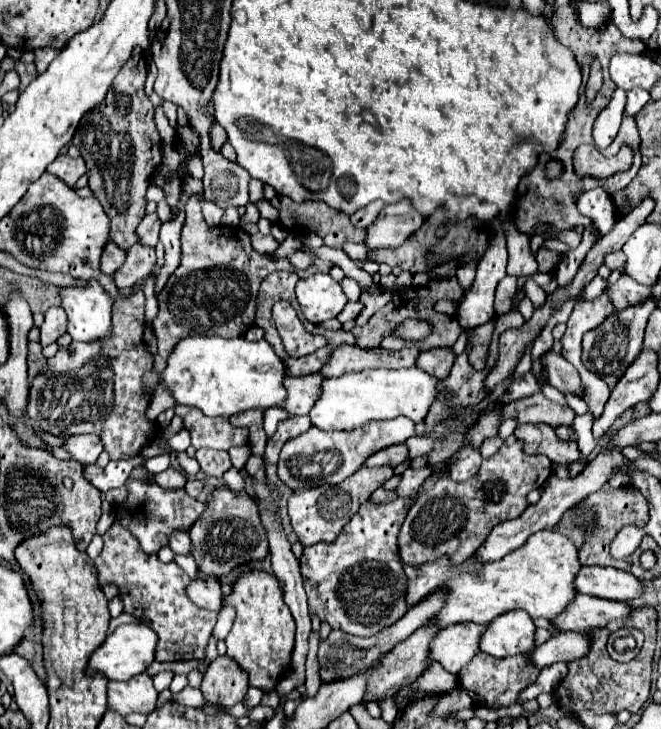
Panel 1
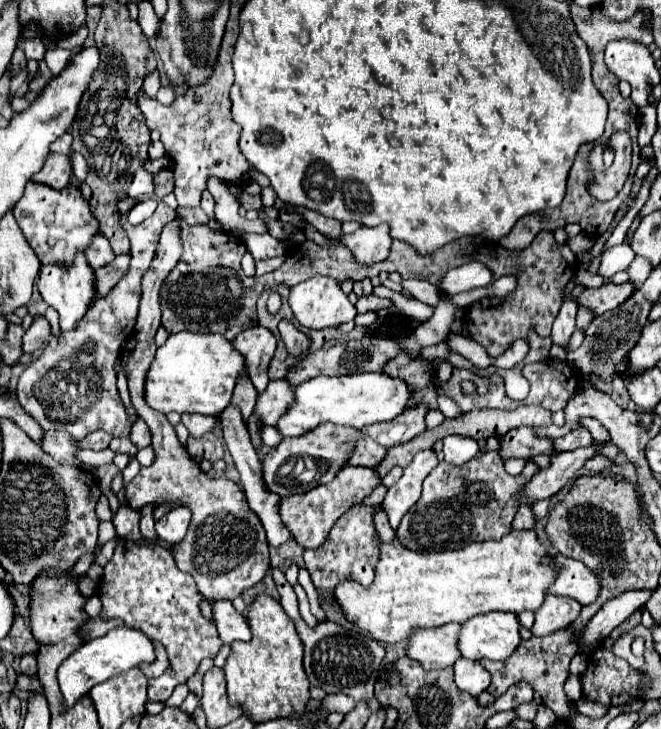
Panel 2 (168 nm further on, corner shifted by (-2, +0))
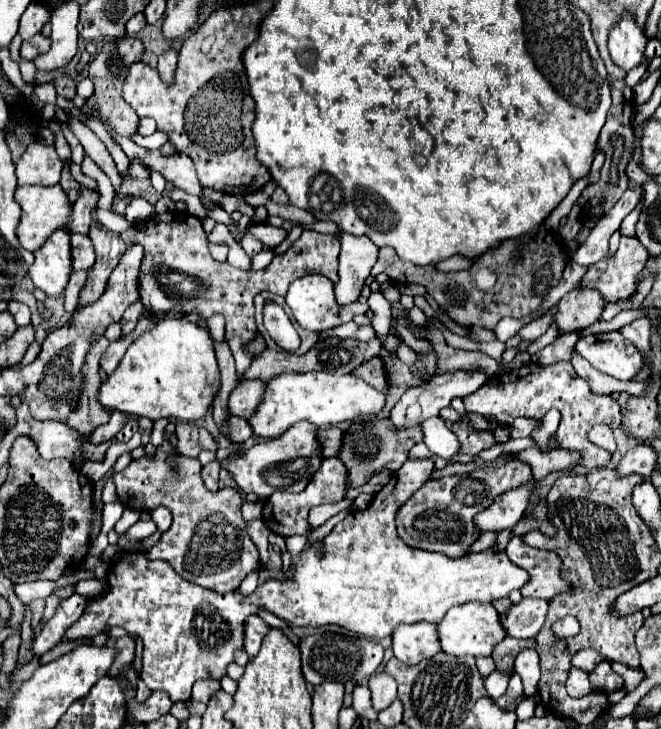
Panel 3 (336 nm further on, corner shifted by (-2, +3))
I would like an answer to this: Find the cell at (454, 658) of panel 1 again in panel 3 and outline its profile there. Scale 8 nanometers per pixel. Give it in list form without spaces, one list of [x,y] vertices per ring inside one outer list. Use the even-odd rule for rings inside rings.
[[[428,622],[400,624],[392,632],[392,650],[400,662],[410,666],[422,658],[432,658],[442,650],[436,640],[436,626]]]

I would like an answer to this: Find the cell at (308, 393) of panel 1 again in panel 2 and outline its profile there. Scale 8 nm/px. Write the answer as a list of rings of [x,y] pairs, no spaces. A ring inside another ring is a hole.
[[[286,379],[270,381],[266,391],[258,395],[254,413],[262,419],[264,425],[276,425],[276,421],[292,407],[292,401],[296,399],[294,395],[294,385],[290,385]]]

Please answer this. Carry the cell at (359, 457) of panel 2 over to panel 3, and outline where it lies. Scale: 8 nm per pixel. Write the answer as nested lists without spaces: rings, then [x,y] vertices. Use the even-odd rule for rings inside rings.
[[[338,426],[318,430],[318,436],[316,438],[320,442],[320,450],[322,450],[322,456],[324,458],[336,456],[336,444],[340,444],[340,436],[342,436],[342,430]]]

